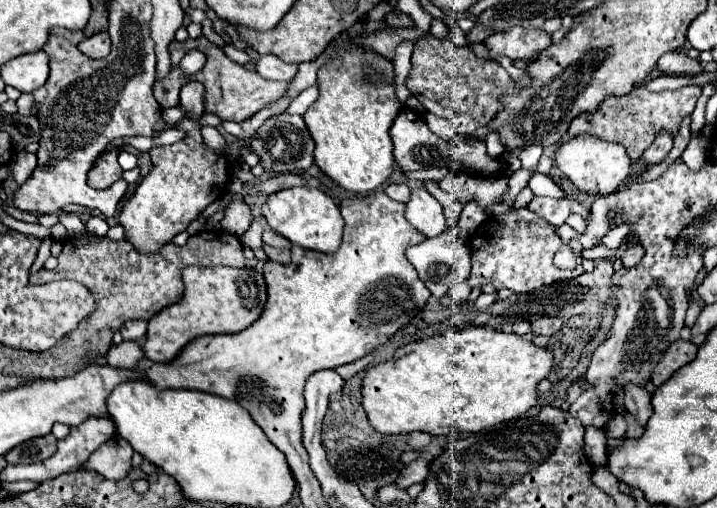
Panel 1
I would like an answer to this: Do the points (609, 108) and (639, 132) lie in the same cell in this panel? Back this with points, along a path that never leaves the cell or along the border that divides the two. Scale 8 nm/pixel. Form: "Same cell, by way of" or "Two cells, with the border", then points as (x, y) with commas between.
Same cell, by way of (625, 120)

